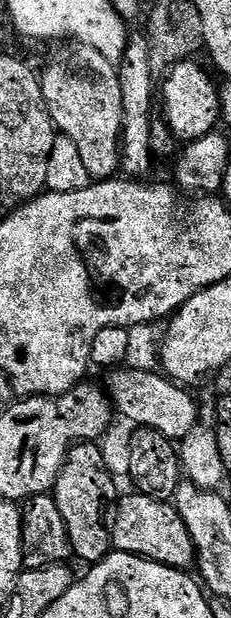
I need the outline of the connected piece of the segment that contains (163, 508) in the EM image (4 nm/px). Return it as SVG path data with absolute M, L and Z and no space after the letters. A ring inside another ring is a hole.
M137 491L133 509L125 509L121 519L113 519L110 526L112 546L120 553L144 557L184 571L190 570L196 564L193 535L189 535L189 527L185 527L178 509L172 502L158 501Z

